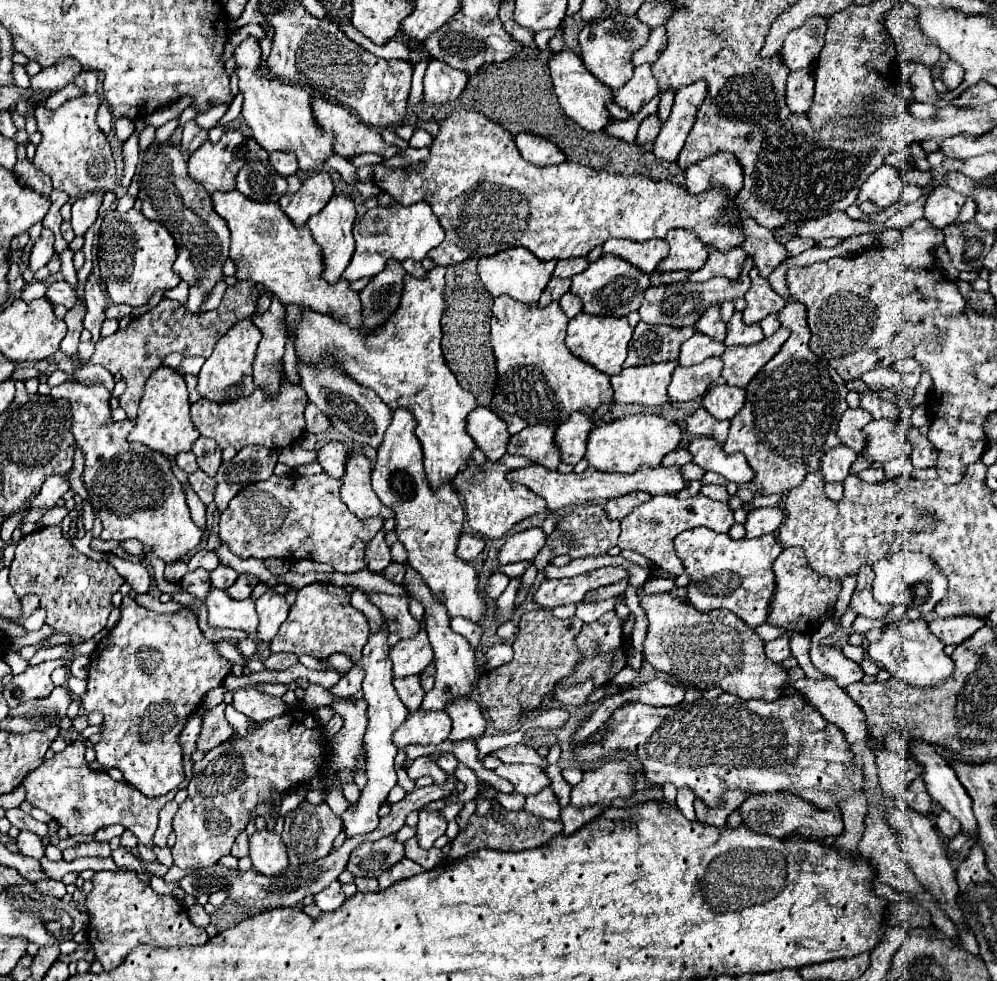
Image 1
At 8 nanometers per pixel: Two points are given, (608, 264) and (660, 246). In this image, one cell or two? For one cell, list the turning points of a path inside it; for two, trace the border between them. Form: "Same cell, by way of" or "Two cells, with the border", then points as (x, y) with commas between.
Two cells, with the border (602, 256), (616, 255), (625, 261), (629, 261), (629, 263), (638, 267), (641, 271), (646, 271), (650, 274)

